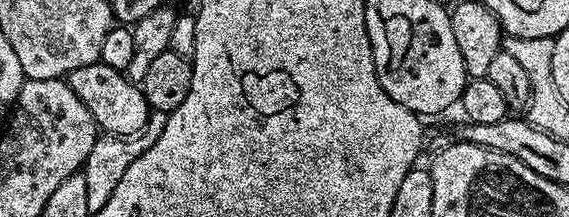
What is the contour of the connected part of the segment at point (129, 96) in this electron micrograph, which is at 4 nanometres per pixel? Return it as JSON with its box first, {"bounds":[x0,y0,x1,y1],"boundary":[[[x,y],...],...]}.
{"bounds":[68,60,152,138],"boundary":[[[99,60],[88,67],[76,67],[76,71],[68,75],[68,80],[72,91],[76,91],[76,99],[92,111],[92,119],[103,134],[131,138],[145,131],[152,110],[142,93],[141,84],[131,81],[123,70],[108,67]]]}

